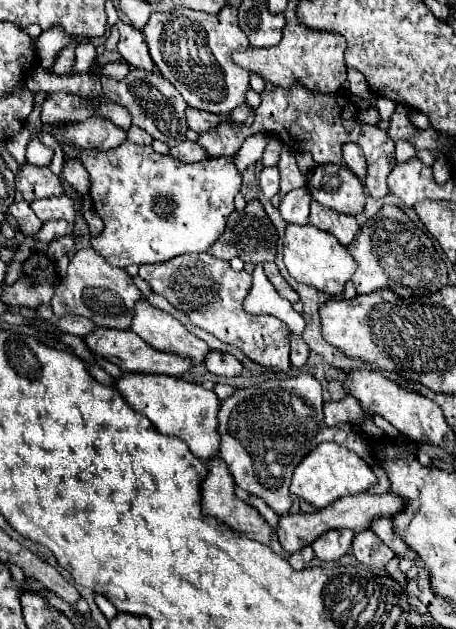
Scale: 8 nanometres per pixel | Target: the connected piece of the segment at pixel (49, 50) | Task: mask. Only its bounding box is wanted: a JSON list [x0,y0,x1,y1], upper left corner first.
[36,27,90,69]

